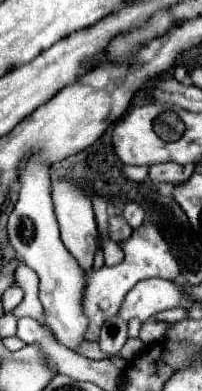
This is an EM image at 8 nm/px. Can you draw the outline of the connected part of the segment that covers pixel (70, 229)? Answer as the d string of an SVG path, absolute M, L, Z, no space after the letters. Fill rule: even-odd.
M67 180L53 182L51 184L51 196L53 196L55 214L57 214L59 228L61 228L61 240L65 244L65 248L73 254L73 258L81 264L81 268L85 268L85 272L89 272L93 266L93 256L99 248L99 232L97 232L97 222L93 216L91 200L77 186L69 184Z

